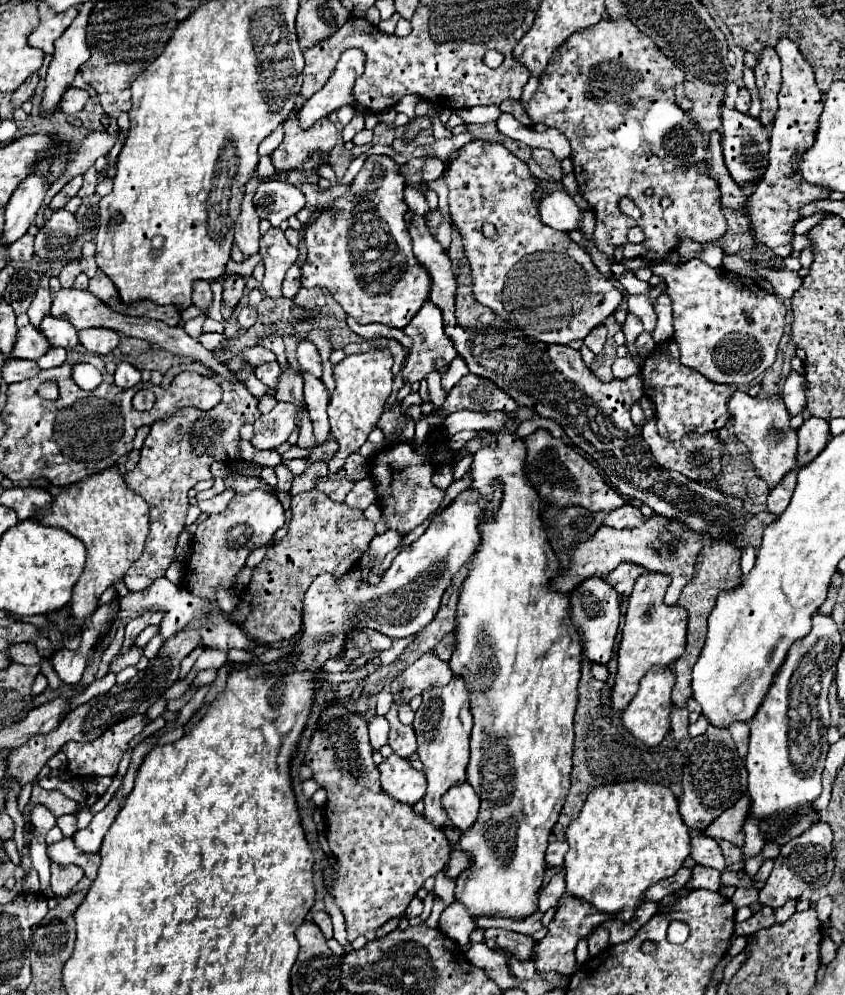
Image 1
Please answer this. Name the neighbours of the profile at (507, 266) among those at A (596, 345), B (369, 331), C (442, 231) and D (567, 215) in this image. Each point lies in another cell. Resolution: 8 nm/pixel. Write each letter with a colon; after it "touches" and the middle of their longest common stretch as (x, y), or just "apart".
A: touches (593, 328)
B: apart
C: touches (449, 223)
D: touches (544, 222)

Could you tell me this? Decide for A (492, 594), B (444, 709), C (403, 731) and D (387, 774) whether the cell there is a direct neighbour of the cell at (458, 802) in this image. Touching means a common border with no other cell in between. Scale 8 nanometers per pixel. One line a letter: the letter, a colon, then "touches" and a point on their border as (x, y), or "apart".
A: touches (479, 804)
B: touches (441, 804)
C: apart
D: apart

